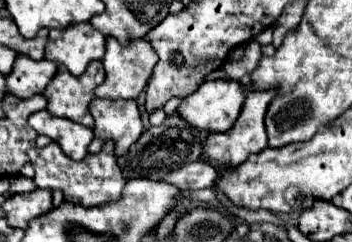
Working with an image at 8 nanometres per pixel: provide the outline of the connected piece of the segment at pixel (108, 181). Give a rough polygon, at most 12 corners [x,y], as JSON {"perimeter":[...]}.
{"perimeter":[[54,141],[30,149],[34,183],[72,205],[118,201],[112,143],[72,161]]}

